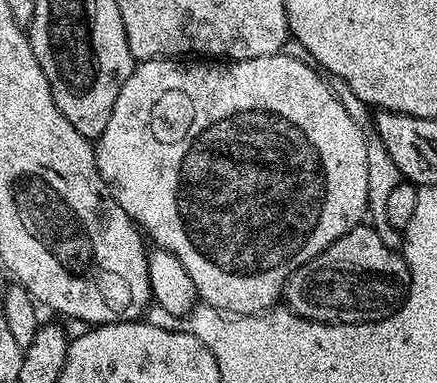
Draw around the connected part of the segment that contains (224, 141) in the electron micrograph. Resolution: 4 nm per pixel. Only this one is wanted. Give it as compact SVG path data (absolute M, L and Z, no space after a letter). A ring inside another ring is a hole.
M280 51L268 57L226 63L208 63L203 59L188 61L191 61L188 65L183 59L141 61L136 64L129 79L125 79L125 87L121 87L121 95L117 95L117 103L113 103L113 115L109 123L105 123L105 131L94 142L97 171L113 199L121 203L123 210L140 230L150 240L152 237L158 248L181 259L181 267L189 271L189 279L193 279L193 287L202 304L212 305L227 315L265 313L282 298L283 286L293 271L297 271L297 267L321 255L321 251L328 249L334 241L341 239L341 235L355 229L364 220L368 212L368 170L365 164L368 138L363 137L364 126L355 121L345 107L341 107L330 84L319 78L320 70L306 60L290 57L288 53Z

